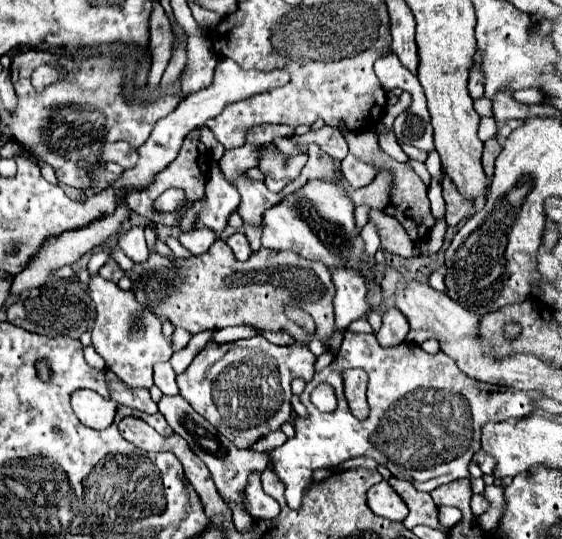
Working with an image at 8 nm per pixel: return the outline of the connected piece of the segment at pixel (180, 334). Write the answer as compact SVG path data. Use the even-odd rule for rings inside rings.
M174 329L174 333L172 333L172 349L174 349L174 351L184 349L184 347L188 345L188 341L190 341L190 339L192 339L192 335L188 335L186 331Z

